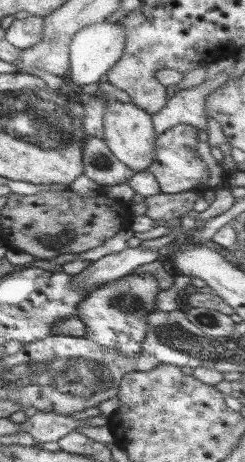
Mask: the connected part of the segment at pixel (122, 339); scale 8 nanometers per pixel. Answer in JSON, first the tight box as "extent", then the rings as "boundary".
{"extent":[74,273,159,358],"boundary":[[[131,273],[98,286],[76,305],[74,318],[84,324],[82,338],[94,342],[96,346],[104,346],[104,350],[112,350],[124,358],[142,354],[140,342],[146,332],[146,318],[156,310],[153,308],[154,297],[159,290],[154,277],[148,273]]]}

